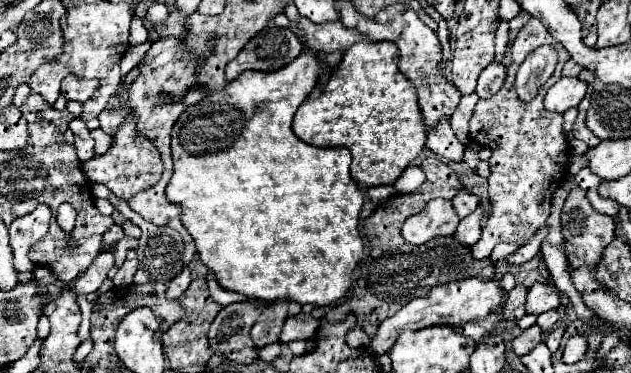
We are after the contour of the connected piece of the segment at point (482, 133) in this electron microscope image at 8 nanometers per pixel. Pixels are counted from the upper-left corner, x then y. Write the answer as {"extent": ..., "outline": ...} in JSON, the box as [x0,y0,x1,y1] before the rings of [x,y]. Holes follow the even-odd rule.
{"extent":[469,18,569,258],"outline":[[[531,18],[513,40],[511,48],[511,64],[507,68],[507,80],[503,88],[487,98],[479,100],[473,116],[469,120],[469,138],[479,146],[491,148],[493,156],[489,158],[491,176],[489,176],[489,200],[491,200],[491,214],[485,222],[481,240],[471,246],[471,254],[475,258],[487,258],[499,242],[517,242],[525,244],[547,220],[551,208],[551,194],[565,182],[567,166],[569,166],[569,144],[563,134],[563,114],[555,114],[543,108],[543,96],[551,84],[561,78],[561,68],[569,60],[567,50],[551,38],[545,26]],[[541,44],[555,44],[559,54],[557,66],[553,76],[547,84],[539,90],[539,94],[531,102],[517,100],[513,90],[513,80],[519,64]]]}

